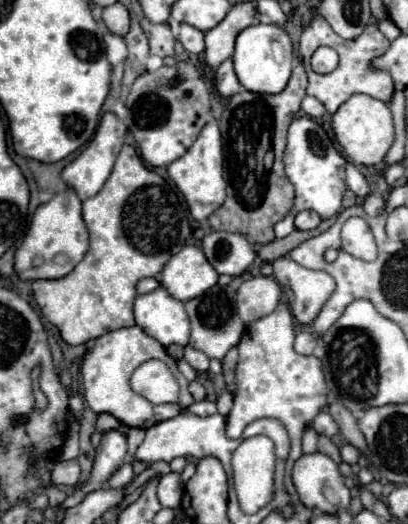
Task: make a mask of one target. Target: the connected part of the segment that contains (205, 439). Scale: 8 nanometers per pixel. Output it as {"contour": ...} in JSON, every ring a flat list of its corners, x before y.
{"contour":[[181,412,179,416,175,416,171,420,165,420,165,422,151,426,147,430,143,444,137,448,135,458,145,464,153,464,159,460,171,462,173,458,179,458,179,456,183,456,183,458,193,456,197,460,213,456,223,464,227,476,231,478,231,454,237,448,237,444,239,444,239,440,231,440,225,436,225,416,213,414,207,418,201,418,201,416,189,414,189,412]]}

